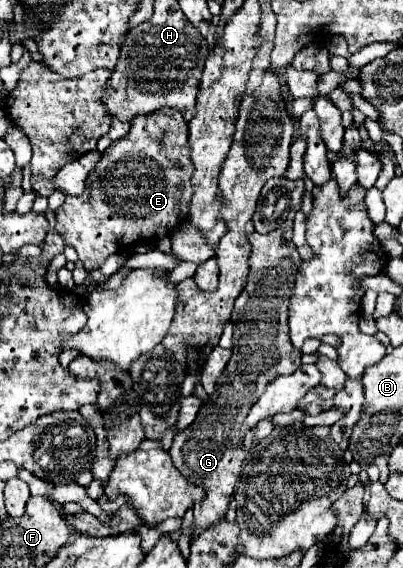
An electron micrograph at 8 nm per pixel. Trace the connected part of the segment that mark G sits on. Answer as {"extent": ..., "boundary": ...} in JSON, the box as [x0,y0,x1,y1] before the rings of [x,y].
{"extent":[170,220,302,536],"boundary":[[[286,220],[278,230],[268,234],[252,232],[248,234],[252,246],[250,252],[250,276],[242,294],[236,298],[232,310],[234,324],[234,348],[224,374],[216,382],[214,394],[198,410],[196,420],[186,430],[176,432],[170,456],[176,468],[192,482],[206,490],[203,501],[195,504],[194,536],[204,530],[204,526],[216,524],[228,510],[230,496],[236,488],[242,462],[246,458],[246,448],[240,442],[240,426],[252,408],[252,404],[262,396],[264,388],[280,374],[292,374],[300,366],[300,352],[292,346],[288,336],[288,302],[292,296],[294,278],[302,258],[292,242],[292,220]]]}

